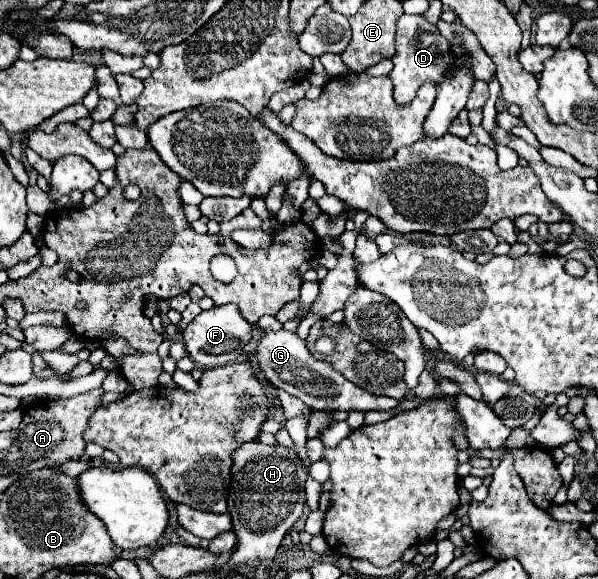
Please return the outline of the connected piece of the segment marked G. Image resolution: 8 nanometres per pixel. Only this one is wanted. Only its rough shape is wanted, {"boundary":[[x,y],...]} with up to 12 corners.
{"boundary":[[264,333],[256,363],[314,411],[388,411],[314,359],[296,333]]}

